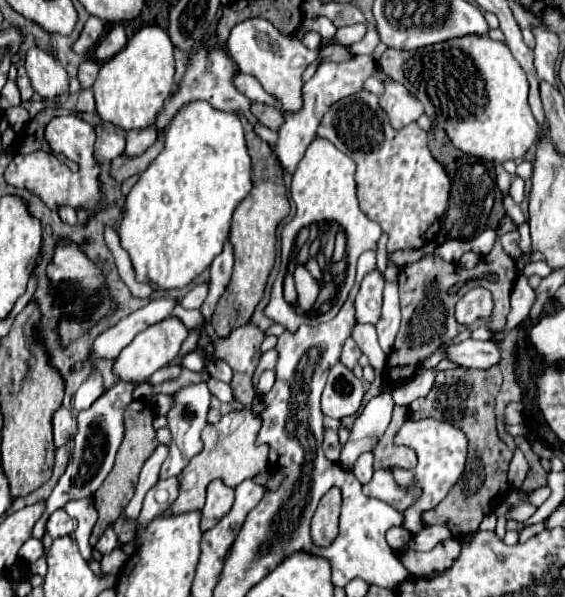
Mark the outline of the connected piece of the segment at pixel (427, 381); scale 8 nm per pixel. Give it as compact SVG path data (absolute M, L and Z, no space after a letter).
M429 367L425 371L419 371L415 373L409 381L405 381L405 385L401 387L395 387L393 389L393 399L397 405L409 405L411 401L427 395L433 387L433 381L435 381L435 367Z

